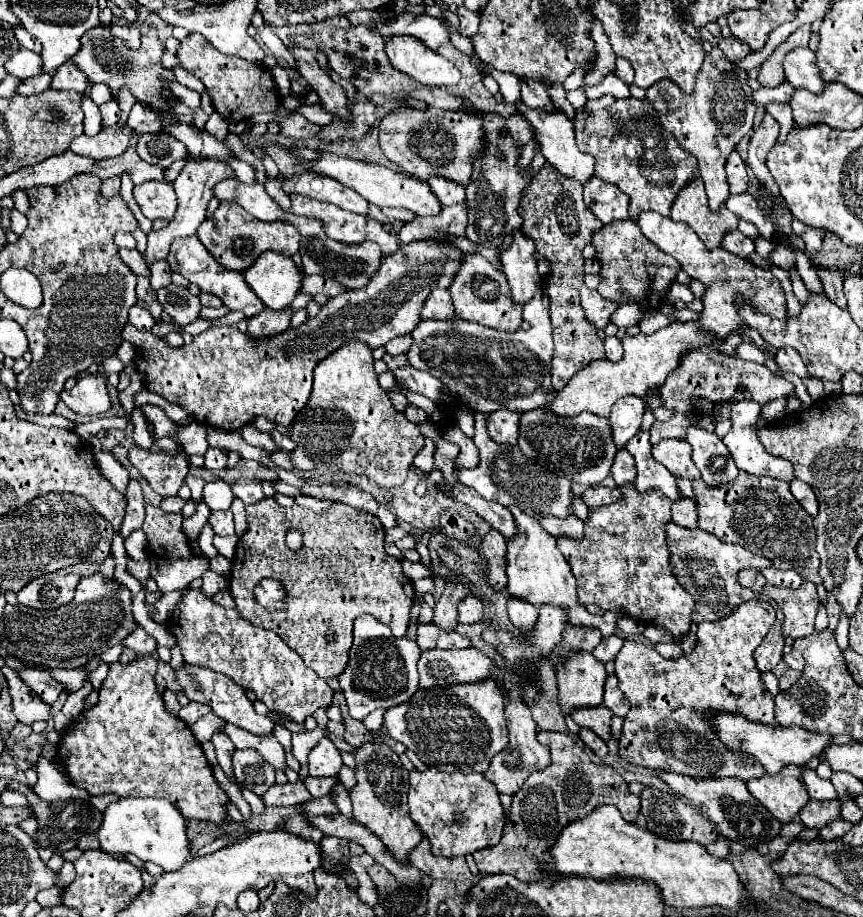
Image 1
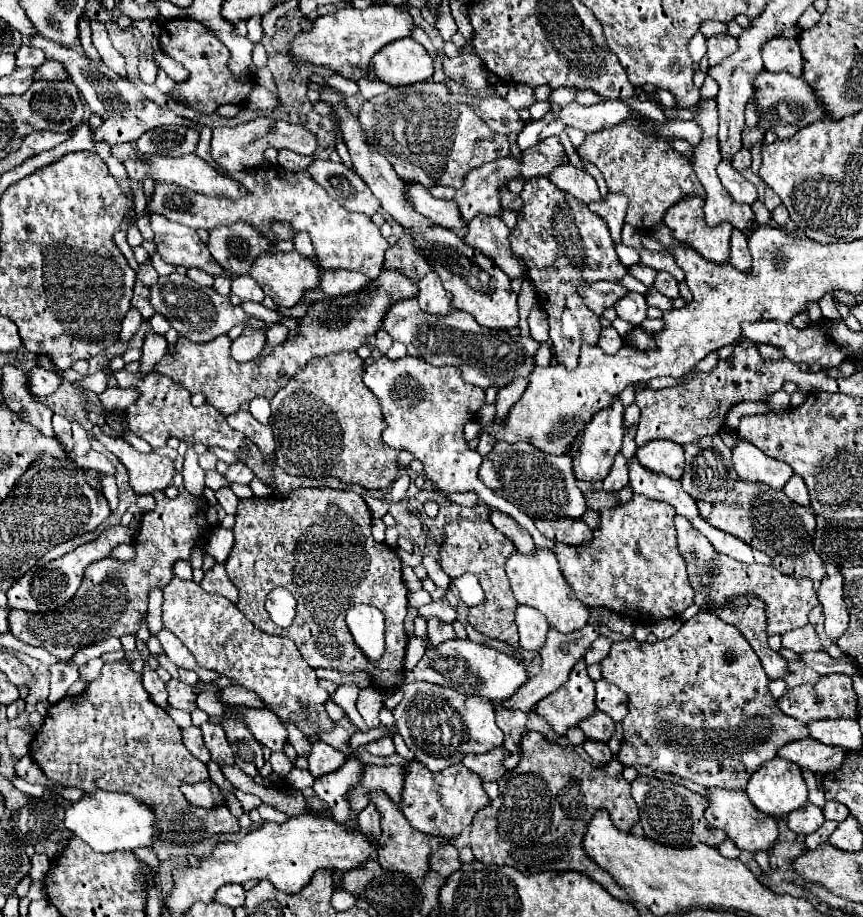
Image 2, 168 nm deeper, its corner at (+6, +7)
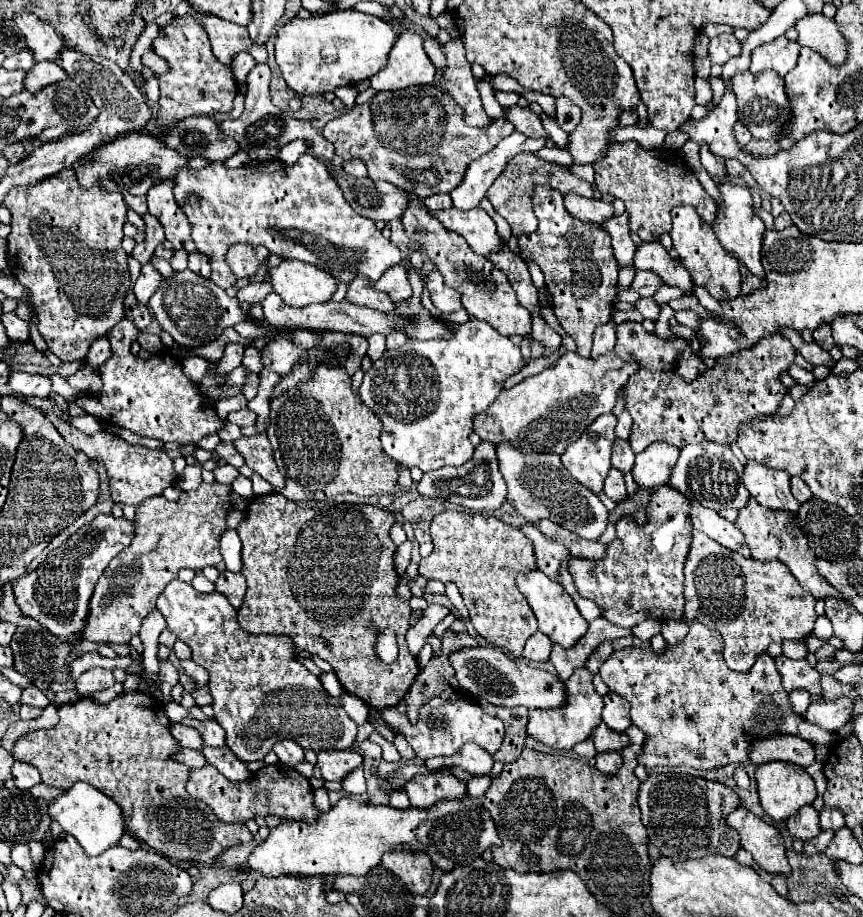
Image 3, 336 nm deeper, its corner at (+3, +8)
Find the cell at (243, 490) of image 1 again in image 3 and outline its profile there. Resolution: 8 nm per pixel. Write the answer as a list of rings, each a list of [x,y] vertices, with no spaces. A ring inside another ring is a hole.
[[[220,442],[220,444],[216,446],[216,454],[222,456],[222,458],[224,458],[228,464],[232,464],[234,468],[244,466],[244,458],[236,452],[236,448],[234,448],[232,442]]]

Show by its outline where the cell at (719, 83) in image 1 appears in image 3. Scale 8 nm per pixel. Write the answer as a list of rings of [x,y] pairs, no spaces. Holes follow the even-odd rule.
[[[722,184],[720,186],[720,192],[722,192],[722,210],[720,214],[716,216],[716,222],[714,222],[714,234],[718,236],[720,244],[732,254],[736,256],[746,268],[748,272],[756,274],[758,278],[766,280],[764,278],[764,268],[762,268],[762,262],[760,262],[760,248],[762,248],[762,234],[764,234],[764,222],[754,214],[752,210],[752,196],[750,196],[750,190],[748,188],[742,188],[738,184]]]

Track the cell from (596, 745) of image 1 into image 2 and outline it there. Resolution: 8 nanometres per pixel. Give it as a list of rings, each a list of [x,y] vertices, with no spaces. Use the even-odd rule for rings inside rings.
[[[585,739],[583,741],[583,749],[597,763],[607,763],[611,759],[611,751],[609,751],[607,743],[603,743],[603,741],[589,741],[589,739]]]

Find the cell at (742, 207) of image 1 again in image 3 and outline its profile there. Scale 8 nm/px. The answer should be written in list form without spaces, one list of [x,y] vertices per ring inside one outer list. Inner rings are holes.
[[[700,146],[700,162],[710,176],[720,176],[720,178],[726,176],[724,174],[724,160],[720,160],[716,154],[712,154],[708,146]]]

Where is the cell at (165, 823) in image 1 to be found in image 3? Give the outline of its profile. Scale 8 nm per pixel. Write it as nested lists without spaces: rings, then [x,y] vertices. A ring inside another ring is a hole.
[[[76,782],[72,788],[56,796],[48,804],[48,816],[62,826],[64,832],[72,834],[88,856],[98,856],[110,846],[116,846],[124,834],[124,818],[120,806],[104,792],[96,790],[88,782]]]

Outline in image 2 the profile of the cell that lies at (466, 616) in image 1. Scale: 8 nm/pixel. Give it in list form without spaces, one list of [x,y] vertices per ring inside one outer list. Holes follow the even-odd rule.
[[[445,597],[439,599],[439,601],[433,601],[433,603],[425,605],[425,607],[419,607],[419,615],[423,615],[423,617],[435,615],[435,617],[439,617],[439,619],[443,619],[443,621],[449,621],[449,623],[453,623],[453,621],[457,619],[455,607],[451,607]]]

